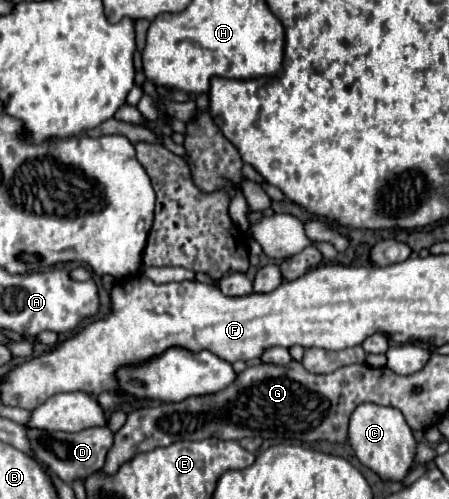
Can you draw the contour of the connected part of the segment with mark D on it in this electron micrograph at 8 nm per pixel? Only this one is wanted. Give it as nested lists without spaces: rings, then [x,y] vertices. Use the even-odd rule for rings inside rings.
[[[106,426],[86,428],[80,432],[40,432],[40,430],[28,430],[28,438],[32,442],[32,448],[36,452],[36,458],[44,462],[50,472],[54,472],[64,482],[72,482],[76,478],[86,478],[94,472],[98,472],[104,466],[106,454],[114,444],[114,434]]]

